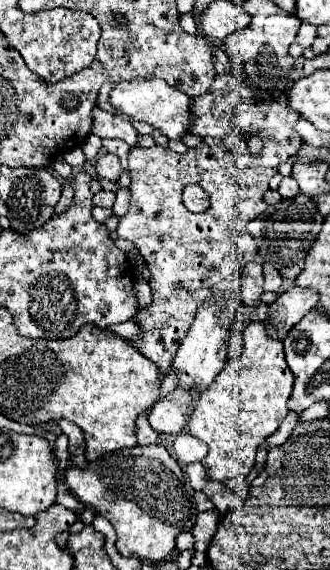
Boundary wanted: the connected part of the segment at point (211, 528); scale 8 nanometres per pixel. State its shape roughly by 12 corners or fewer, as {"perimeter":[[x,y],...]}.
{"perimeter":[[217,511],[199,513],[193,525],[195,549],[207,551],[219,525]]}

